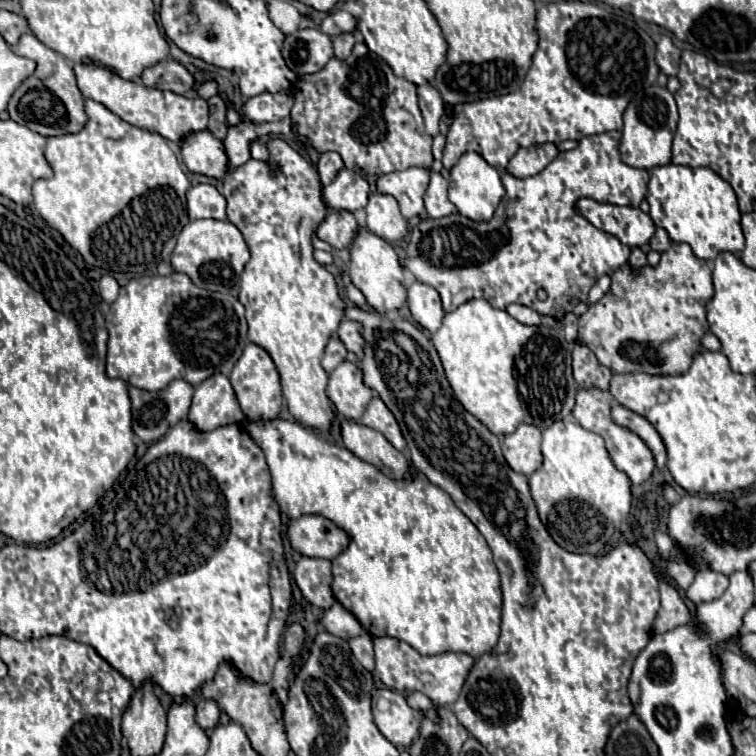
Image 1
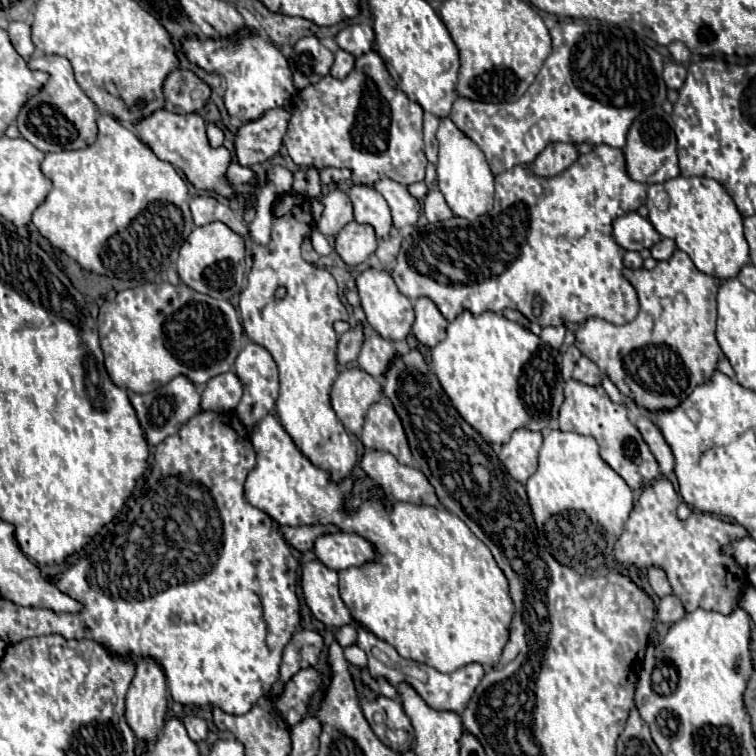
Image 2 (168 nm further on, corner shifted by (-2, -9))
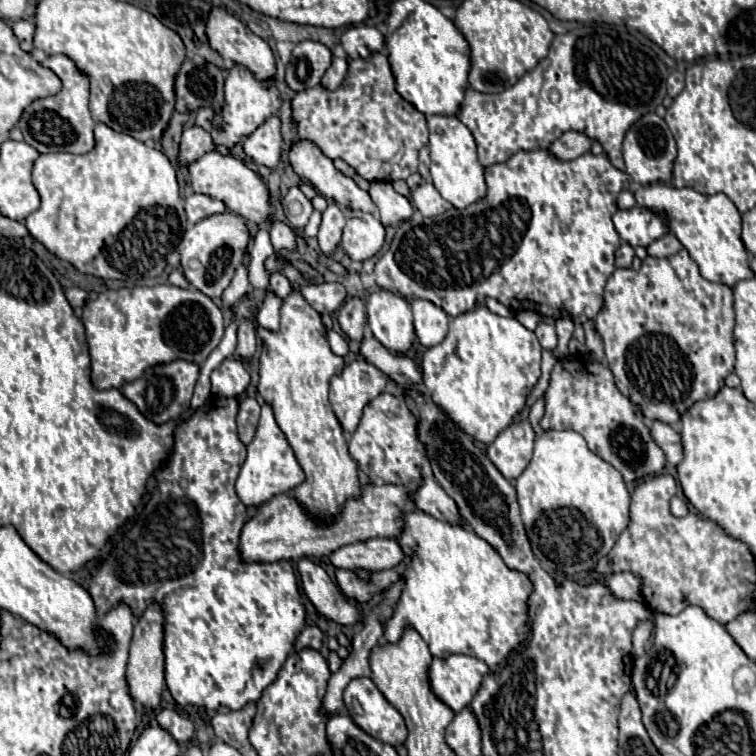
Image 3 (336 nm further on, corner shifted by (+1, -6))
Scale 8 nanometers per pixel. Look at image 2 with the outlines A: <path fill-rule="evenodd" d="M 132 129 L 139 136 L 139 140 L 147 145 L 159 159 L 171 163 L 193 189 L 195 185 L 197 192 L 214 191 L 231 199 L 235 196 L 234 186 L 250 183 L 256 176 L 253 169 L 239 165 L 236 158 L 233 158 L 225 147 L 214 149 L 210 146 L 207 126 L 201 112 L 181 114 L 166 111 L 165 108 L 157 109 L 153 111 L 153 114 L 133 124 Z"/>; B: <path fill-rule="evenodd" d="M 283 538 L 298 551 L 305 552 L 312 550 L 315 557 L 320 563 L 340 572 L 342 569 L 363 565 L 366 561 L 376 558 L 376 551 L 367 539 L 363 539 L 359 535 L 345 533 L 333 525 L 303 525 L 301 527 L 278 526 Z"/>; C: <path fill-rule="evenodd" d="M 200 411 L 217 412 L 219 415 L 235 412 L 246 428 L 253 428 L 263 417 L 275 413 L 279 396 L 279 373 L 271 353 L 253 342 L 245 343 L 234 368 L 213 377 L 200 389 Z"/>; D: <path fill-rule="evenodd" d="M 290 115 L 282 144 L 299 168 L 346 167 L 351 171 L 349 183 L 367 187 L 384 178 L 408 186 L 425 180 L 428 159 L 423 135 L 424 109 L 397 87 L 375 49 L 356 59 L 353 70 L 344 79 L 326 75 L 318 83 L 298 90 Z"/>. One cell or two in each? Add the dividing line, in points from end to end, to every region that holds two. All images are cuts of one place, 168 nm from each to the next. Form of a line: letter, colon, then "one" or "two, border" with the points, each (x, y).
A: two, border (232, 157), (226, 167), (224, 176), (233, 186)
B: two, border (339, 531), (324, 532), (313, 542), (312, 549)
C: two, border (233, 369), (243, 388), (240, 400), (234, 408), (235, 411)
D: one

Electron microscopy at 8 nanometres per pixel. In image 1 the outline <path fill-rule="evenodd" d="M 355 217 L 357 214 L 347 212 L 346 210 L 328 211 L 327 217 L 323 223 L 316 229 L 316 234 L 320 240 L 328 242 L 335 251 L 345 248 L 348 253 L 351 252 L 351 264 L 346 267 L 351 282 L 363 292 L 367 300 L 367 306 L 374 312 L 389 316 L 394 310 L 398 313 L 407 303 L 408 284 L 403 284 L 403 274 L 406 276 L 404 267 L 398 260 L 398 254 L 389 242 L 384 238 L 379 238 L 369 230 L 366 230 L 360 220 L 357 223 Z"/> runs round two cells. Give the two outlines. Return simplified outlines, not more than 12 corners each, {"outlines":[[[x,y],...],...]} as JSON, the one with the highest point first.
{"outlines":[[[329,210],[316,229],[335,251],[347,251],[360,220],[346,210]],[[363,225],[350,244],[351,282],[389,316],[407,303],[404,267]]]}

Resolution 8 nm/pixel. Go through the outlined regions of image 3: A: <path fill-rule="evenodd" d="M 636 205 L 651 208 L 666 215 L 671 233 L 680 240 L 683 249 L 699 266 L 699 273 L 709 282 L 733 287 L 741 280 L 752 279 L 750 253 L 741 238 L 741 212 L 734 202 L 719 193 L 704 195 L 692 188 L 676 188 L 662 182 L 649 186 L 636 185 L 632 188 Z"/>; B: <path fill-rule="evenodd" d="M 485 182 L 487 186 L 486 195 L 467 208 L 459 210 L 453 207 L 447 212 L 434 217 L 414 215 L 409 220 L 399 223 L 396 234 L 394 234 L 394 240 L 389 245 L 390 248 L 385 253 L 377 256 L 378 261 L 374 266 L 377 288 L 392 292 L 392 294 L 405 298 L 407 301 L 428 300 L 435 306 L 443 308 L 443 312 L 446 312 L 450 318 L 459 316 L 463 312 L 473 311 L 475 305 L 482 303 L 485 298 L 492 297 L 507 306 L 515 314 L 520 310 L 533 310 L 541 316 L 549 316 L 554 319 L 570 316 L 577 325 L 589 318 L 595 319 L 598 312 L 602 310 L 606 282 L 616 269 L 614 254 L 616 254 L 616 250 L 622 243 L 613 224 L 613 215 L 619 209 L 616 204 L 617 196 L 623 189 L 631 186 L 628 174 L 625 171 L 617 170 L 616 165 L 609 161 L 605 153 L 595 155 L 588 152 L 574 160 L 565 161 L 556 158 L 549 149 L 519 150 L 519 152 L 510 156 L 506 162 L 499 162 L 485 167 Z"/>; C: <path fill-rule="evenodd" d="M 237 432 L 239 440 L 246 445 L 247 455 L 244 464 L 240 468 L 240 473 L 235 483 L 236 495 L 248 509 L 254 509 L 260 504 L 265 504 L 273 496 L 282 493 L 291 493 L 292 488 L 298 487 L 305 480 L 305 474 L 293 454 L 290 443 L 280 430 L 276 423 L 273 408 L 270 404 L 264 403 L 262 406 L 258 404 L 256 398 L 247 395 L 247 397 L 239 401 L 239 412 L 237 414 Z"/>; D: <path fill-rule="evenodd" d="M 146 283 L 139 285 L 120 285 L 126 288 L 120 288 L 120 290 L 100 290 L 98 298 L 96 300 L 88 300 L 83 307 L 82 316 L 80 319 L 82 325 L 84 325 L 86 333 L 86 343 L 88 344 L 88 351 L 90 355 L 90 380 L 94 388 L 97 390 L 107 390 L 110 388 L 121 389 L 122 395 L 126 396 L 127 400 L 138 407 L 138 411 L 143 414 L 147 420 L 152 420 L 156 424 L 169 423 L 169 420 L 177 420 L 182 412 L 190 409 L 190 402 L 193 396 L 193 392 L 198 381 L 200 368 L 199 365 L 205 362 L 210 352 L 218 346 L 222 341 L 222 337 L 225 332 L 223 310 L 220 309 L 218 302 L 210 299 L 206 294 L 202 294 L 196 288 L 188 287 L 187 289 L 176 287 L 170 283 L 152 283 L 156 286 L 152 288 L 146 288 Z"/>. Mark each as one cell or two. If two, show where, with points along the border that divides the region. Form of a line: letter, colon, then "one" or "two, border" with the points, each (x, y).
A: one
B: one
C: two, border (261, 406), (253, 438), (247, 445)
D: two, border (198, 365), (180, 358), (156, 363), (120, 388)

